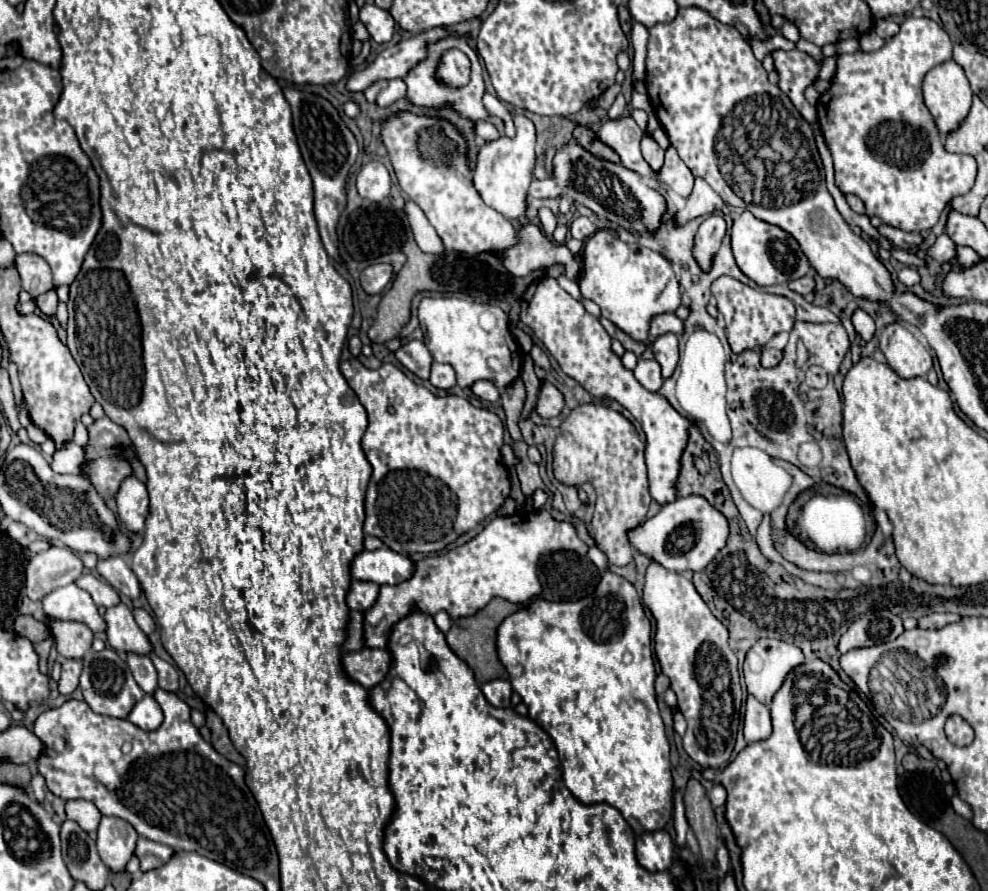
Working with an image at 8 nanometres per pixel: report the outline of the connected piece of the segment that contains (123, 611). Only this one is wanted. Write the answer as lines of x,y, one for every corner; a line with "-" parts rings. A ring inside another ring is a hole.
124,603
110,607
104,619
106,619
108,645
112,649
122,653
136,653
136,655
152,653
152,643
148,635
138,627
138,623
132,617
132,611

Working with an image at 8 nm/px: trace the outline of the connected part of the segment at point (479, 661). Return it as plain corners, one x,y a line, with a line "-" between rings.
492,599
482,611
478,611
476,615
472,617
462,617
462,619
456,619
450,627
450,631
446,633
446,641
450,645
450,649
462,659
468,663
468,667
474,671
476,675
476,681
480,685
488,683
490,679
508,679
508,673
506,673
506,667
500,663
498,659
498,653
496,653
496,629
498,625
508,617
512,615
514,611
518,611
518,605
506,601
506,599

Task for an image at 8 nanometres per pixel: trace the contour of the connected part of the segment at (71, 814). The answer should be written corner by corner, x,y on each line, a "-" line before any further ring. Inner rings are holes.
84,799
66,801
66,815
68,815
68,819
76,821
86,833
96,831
98,823
102,819
102,813
98,811
98,807
94,807
94,803
84,801

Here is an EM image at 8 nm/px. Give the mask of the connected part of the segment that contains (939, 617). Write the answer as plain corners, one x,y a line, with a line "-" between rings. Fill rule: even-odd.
932,613
932,615
920,617
920,619
918,619
918,627
920,627
920,629
942,629
942,627
946,627
948,623
956,623
956,621
960,621
958,615

